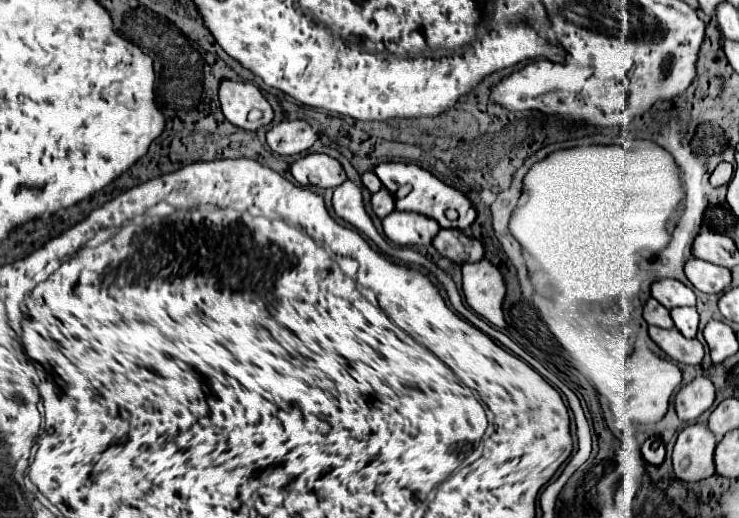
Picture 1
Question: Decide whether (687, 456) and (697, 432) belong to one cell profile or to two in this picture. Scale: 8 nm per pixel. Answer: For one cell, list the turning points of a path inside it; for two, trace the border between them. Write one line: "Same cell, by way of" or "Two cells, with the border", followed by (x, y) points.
Same cell, by way of (694, 444)

